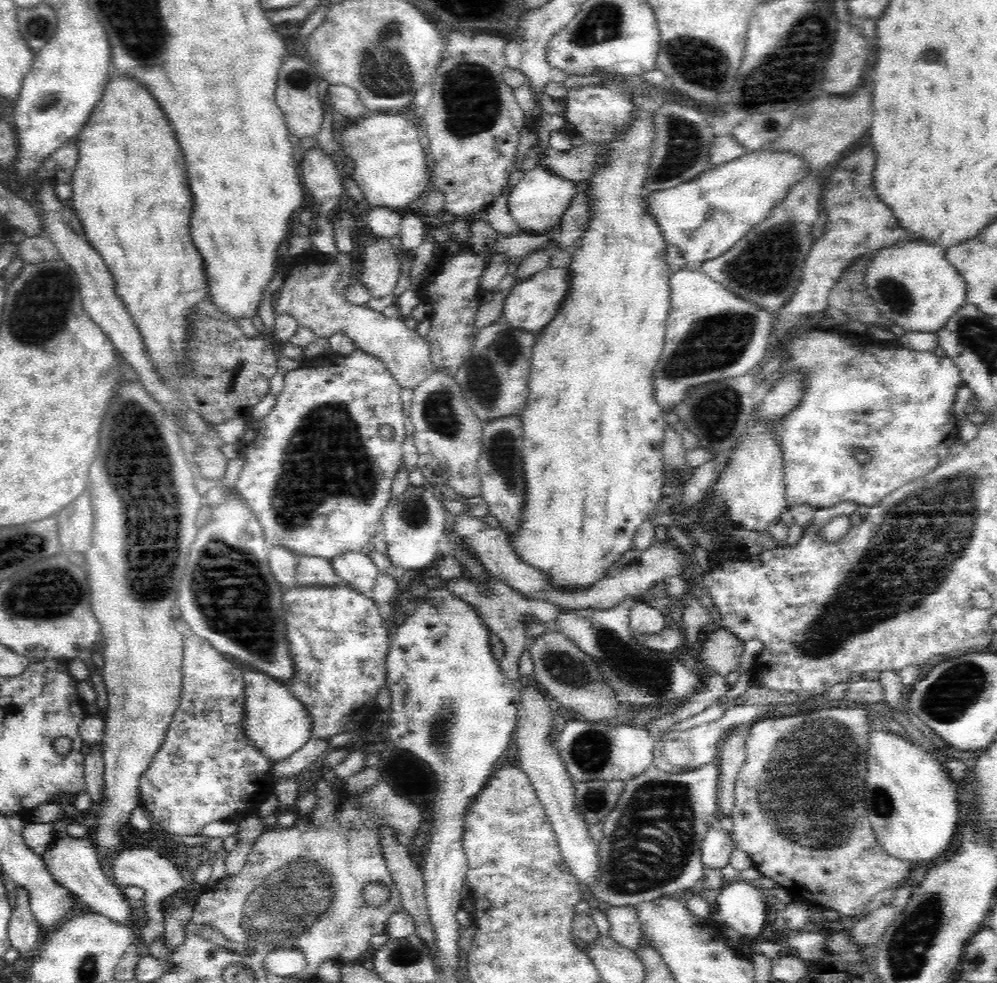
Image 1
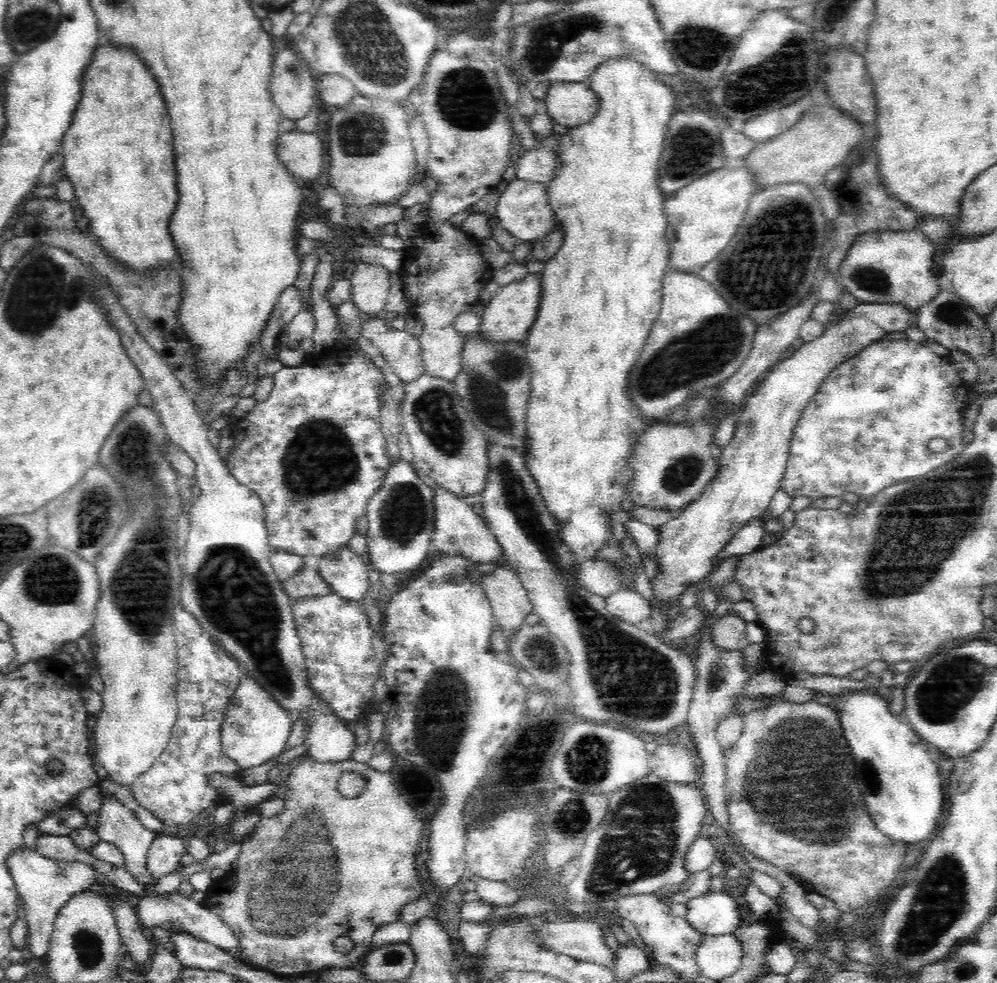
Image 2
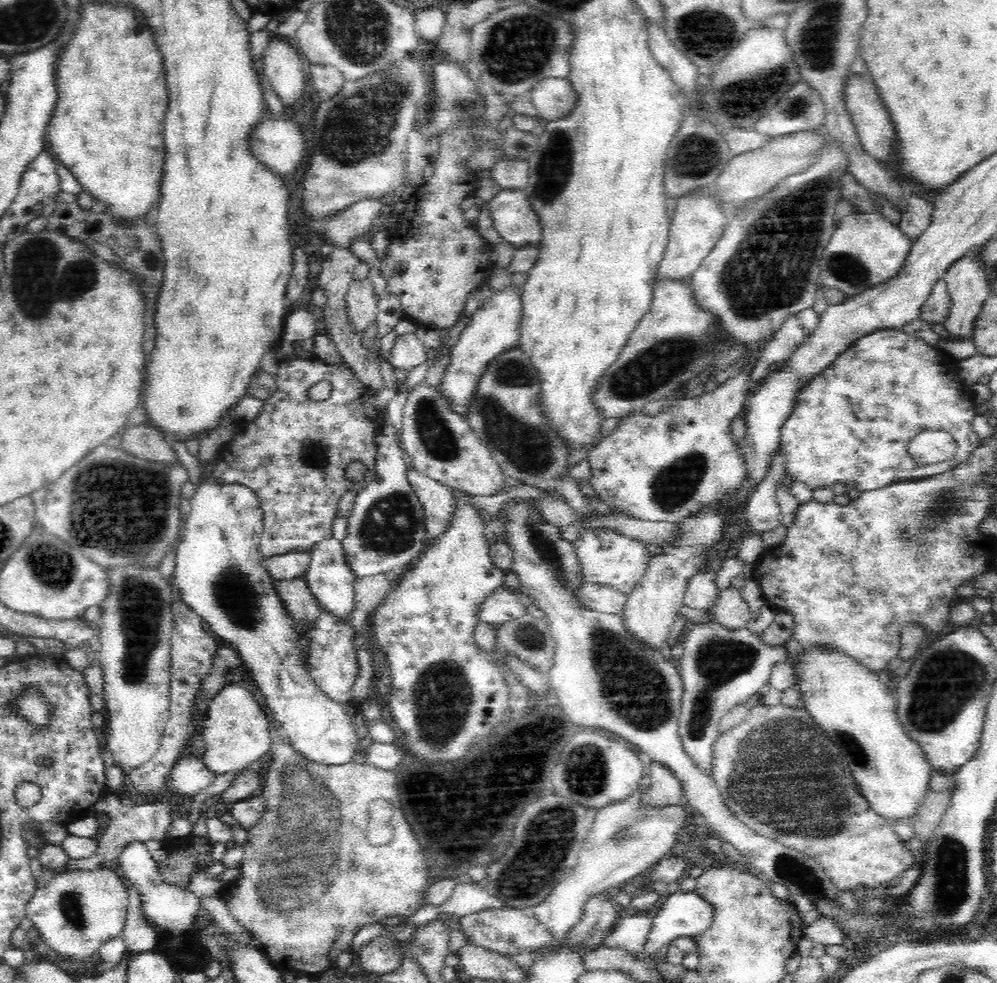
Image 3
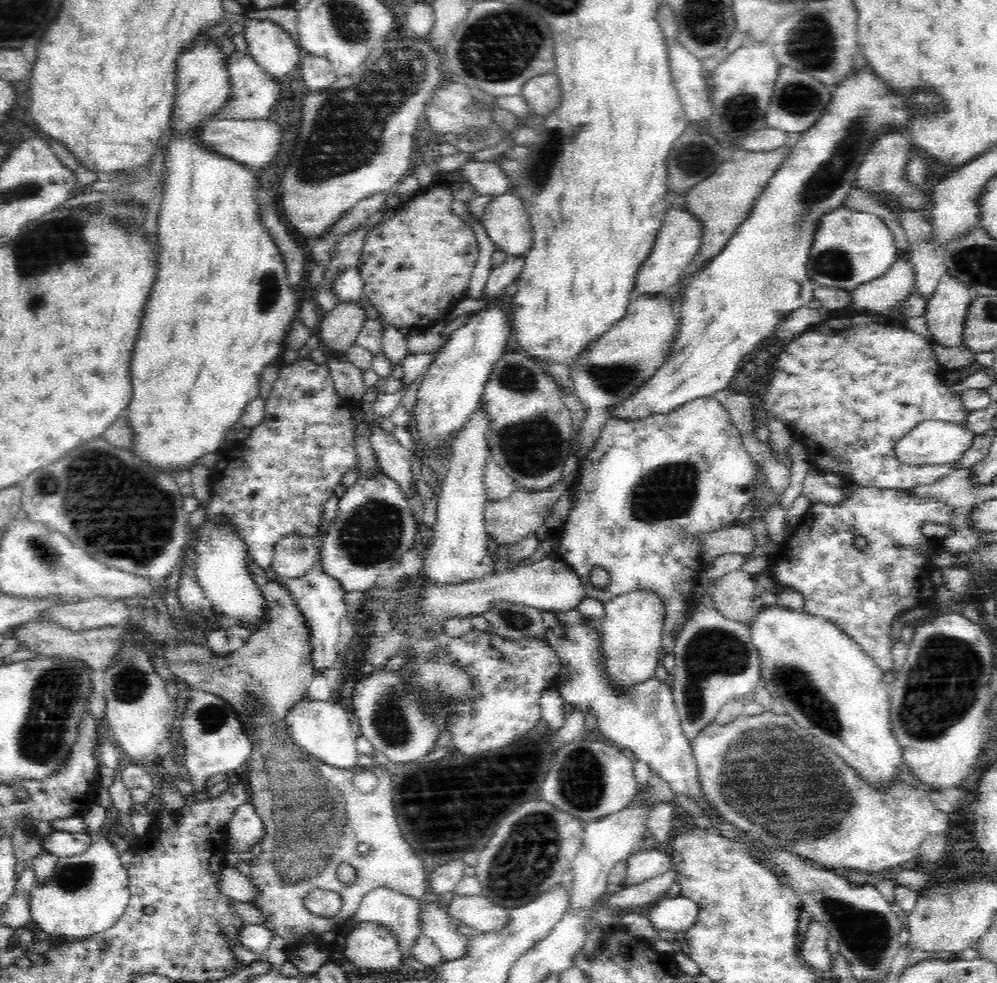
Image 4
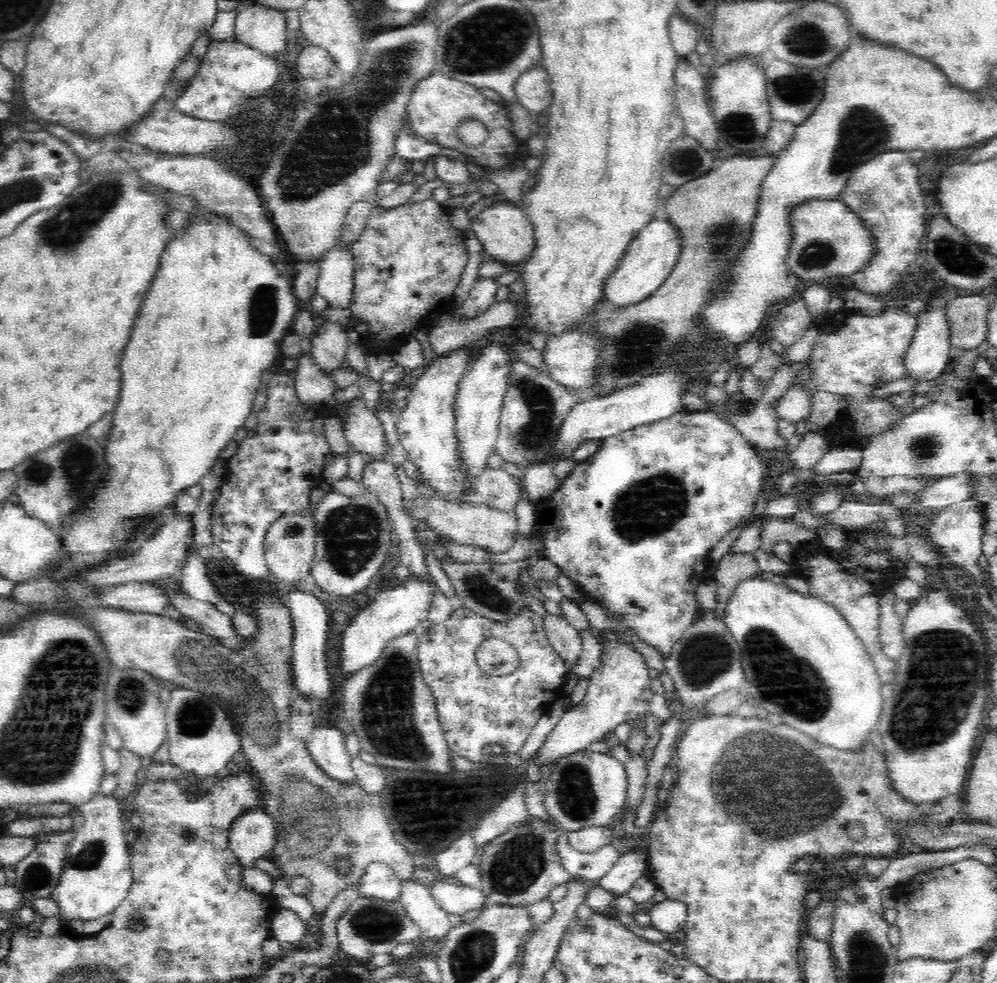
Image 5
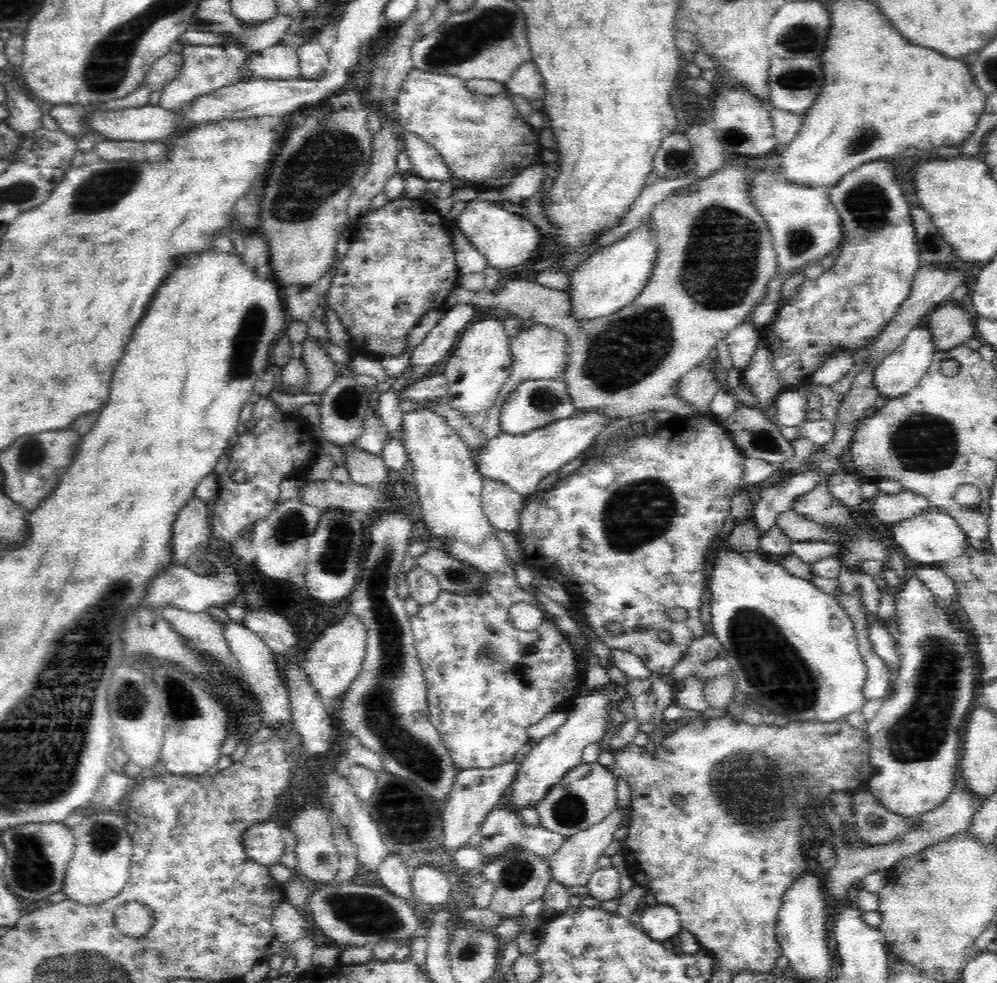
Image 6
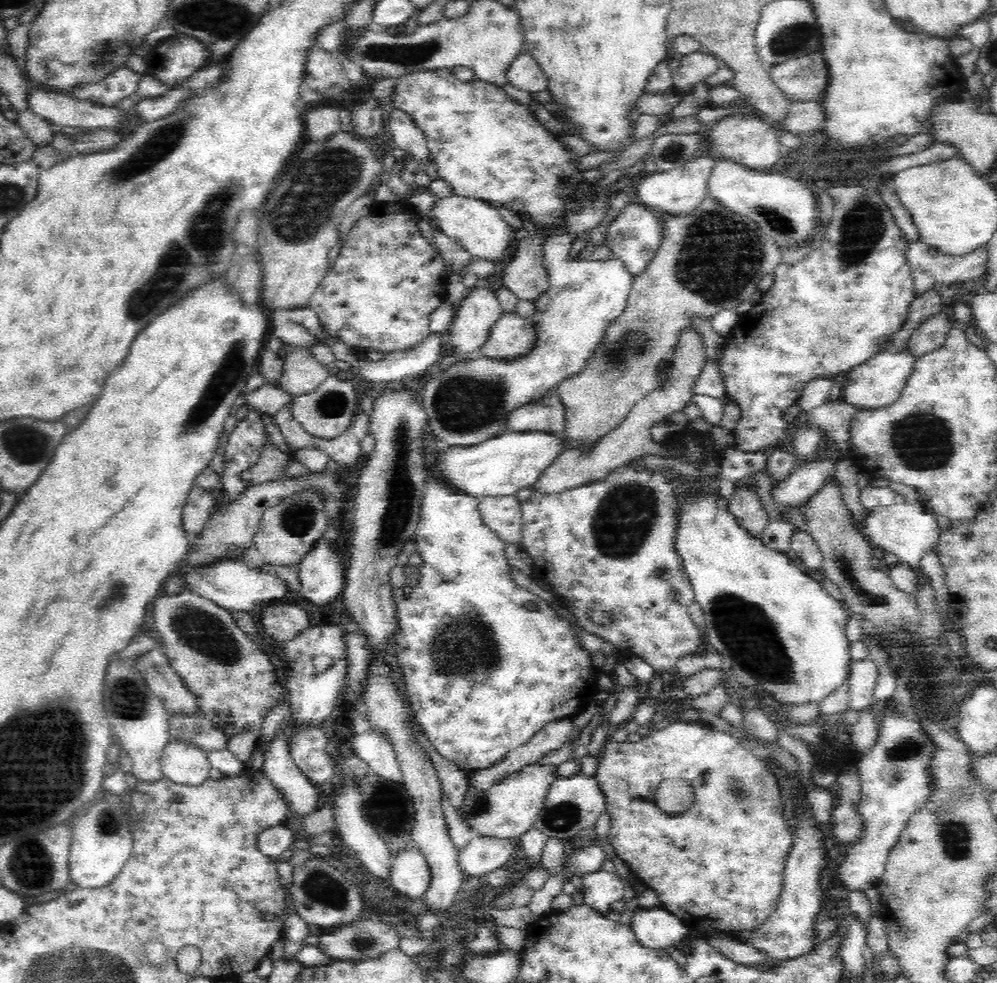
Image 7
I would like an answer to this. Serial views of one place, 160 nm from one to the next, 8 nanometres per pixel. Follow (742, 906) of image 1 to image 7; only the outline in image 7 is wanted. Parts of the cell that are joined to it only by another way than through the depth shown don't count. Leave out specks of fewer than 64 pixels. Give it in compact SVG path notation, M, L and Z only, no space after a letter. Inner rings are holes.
M662 906L640 908L634 913L630 927L640 944L659 949L677 946L690 931L681 918Z

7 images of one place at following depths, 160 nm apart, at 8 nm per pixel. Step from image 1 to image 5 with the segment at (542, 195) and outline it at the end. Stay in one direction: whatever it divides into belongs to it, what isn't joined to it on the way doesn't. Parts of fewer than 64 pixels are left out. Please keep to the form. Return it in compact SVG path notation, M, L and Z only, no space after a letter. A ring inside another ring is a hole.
M512 201L494 202L493 205L480 211L471 219L471 227L475 236L492 260L500 261L508 268L519 268L532 254L535 247L535 232L529 216Z

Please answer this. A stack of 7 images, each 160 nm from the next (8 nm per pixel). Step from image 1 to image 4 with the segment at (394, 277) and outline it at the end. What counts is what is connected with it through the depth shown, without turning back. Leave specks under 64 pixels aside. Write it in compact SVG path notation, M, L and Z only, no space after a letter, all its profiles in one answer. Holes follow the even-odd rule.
M340 302L336 308L325 313L321 320L320 338L322 347L336 356L342 357L360 334L368 318L367 308L359 302Z

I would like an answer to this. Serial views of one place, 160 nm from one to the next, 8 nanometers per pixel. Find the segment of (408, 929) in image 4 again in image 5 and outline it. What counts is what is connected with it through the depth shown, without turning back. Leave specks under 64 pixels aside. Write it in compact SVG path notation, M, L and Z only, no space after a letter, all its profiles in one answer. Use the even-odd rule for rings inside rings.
M372 862L357 888L361 898L377 898L382 902L399 902L402 894L402 881L399 876L383 862Z

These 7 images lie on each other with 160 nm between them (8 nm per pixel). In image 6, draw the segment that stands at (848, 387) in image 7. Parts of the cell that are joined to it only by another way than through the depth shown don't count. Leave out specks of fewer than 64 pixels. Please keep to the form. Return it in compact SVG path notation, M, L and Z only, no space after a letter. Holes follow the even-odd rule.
M917 325L910 330L902 344L880 362L880 366L876 368L876 372L872 376L872 383L876 383L876 389L880 396L885 396L888 400L895 399L918 386L920 378L926 374L937 351L928 326Z

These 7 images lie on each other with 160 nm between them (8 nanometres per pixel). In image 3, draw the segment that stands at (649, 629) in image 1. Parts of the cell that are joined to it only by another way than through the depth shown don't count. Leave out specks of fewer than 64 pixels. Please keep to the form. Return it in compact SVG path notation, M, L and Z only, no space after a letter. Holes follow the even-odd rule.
M586 581L574 597L591 611L622 615L628 595L609 586Z

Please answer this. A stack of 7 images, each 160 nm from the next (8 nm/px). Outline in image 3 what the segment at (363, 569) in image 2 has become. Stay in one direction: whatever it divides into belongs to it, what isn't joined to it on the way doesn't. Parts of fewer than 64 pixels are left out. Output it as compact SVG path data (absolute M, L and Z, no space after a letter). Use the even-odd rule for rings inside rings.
M330 538L314 546L311 552L311 564L304 578L308 581L312 596L316 597L322 610L326 609L328 613L332 613L340 619L348 620L350 618L355 606L353 585L355 575L346 562L342 541Z

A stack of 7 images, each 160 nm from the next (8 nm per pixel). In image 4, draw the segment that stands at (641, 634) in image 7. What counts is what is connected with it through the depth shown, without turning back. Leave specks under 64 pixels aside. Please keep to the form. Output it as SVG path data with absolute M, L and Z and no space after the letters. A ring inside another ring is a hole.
M710 395L709 397L696 398L696 400L691 400L682 406L675 407L668 414L651 414L643 419L622 419L618 417L608 419L604 423L594 446L579 459L579 463L580 478L578 478L578 483L574 484L570 489L575 506L571 510L568 520L564 521L560 528L552 531L555 538L559 540L558 558L564 560L568 567L580 578L586 593L602 603L640 589L654 591L656 595L660 595L664 599L664 607L666 607L664 628L662 628L663 636L673 634L677 638L681 633L679 626L682 623L685 624L688 620L688 609L691 608L697 597L693 592L693 588L696 586L692 581L702 574L704 568L697 558L699 556L700 536L702 534L712 534L714 530L722 530L735 525L740 514L744 512L746 505L754 500L754 488L761 480L758 464L752 460L752 456L746 450L742 440L742 433L730 419L730 412L724 409L724 405L716 400L713 395ZM594 568L602 568L610 575L610 583L605 589L596 588L590 583L590 576Z

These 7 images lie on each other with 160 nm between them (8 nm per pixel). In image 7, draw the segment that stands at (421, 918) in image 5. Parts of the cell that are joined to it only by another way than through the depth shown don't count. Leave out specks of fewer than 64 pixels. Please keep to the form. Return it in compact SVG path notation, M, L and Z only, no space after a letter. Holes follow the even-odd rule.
M344 785L336 788L334 796L335 800L335 830L338 836L350 846L351 850L356 852L362 864L367 868L368 873L374 874L378 879L384 878L388 881L390 876L390 866L392 866L392 854L386 845L386 841L380 838L378 832L366 822L364 814L362 814L362 795L356 787L346 787Z

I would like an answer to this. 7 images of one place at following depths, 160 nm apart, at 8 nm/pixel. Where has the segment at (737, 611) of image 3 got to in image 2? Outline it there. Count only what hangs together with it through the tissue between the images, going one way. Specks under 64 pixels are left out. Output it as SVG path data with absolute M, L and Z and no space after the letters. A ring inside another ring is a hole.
M730 610L713 624L712 645L719 650L744 650L750 644L746 623Z

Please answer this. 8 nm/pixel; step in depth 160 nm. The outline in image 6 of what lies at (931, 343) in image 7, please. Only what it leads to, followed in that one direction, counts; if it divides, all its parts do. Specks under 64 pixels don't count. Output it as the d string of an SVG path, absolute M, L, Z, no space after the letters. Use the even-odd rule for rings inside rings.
M947 301L926 317L936 350L947 351L978 337L974 317L958 302Z

